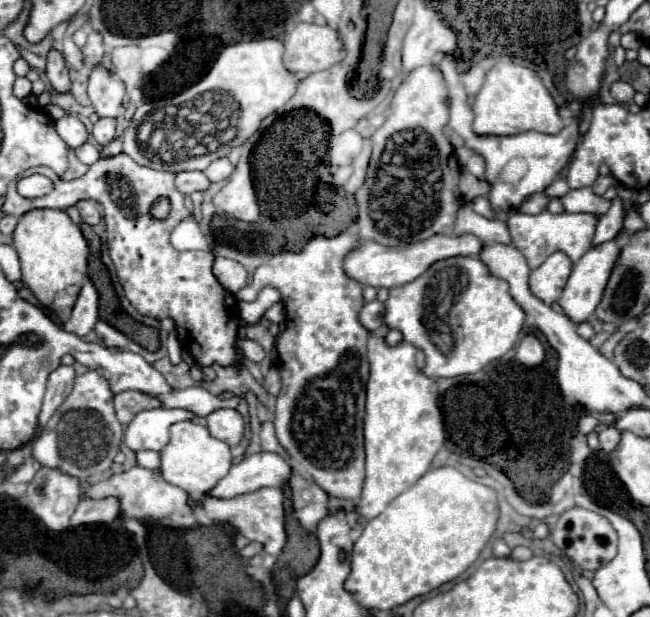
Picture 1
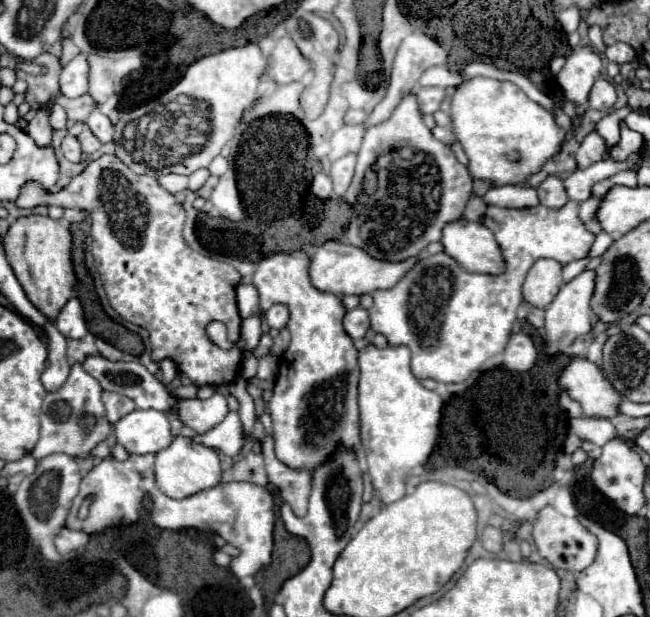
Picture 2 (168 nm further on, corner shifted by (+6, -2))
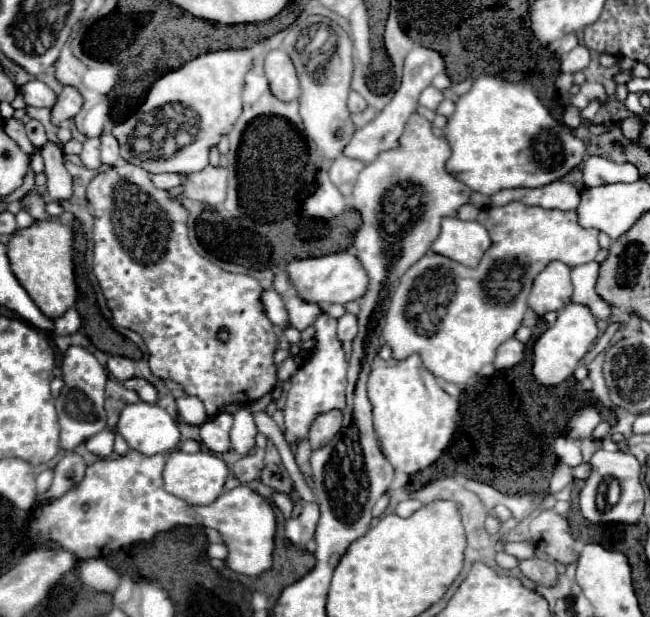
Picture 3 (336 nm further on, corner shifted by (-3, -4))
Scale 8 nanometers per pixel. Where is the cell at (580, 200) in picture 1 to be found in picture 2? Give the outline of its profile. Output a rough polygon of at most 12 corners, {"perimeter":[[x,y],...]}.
{"perimeter":[[547,177],[537,187],[541,205],[559,209],[567,203],[563,181]]}

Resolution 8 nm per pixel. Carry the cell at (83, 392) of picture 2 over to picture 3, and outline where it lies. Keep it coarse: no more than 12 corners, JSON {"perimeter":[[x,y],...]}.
{"perimeter":[[86,349],[62,359],[60,447],[106,429],[106,369]]}

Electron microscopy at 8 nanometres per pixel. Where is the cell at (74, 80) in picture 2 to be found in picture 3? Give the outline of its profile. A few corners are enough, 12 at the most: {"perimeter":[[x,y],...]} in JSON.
{"perimeter":[[64,87],[50,111],[52,123],[72,119],[80,111],[82,95]]}

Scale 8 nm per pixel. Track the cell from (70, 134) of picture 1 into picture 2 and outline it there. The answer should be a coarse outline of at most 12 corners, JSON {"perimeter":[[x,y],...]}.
{"perimeter":[[61,105],[51,107],[53,129],[67,129],[67,113]]}

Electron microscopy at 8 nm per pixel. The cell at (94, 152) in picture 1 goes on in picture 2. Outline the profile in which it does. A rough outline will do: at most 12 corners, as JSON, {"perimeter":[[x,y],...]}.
{"perimeter":[[67,135],[61,149],[67,161],[81,163],[83,149],[77,137]]}

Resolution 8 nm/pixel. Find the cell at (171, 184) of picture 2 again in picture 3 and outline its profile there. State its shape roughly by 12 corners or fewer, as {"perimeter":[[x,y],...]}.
{"perimeter":[[176,173],[152,175],[152,183],[160,189],[178,187],[180,175]]}

